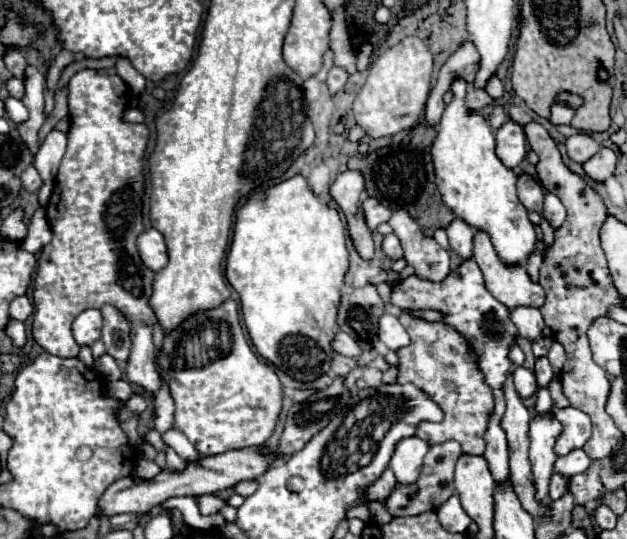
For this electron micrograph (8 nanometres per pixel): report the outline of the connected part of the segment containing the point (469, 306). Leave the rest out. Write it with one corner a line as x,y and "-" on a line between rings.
474,257
464,259
456,269
452,269
444,281
430,281
418,275
410,275
406,277
402,283
394,285
392,289
392,305
400,307
400,309
434,309
442,313
442,323
450,325
452,329
456,329
470,345
470,349
476,355
476,363
478,369
484,375
486,385
492,389
494,393
494,411
490,415
488,421
488,429
486,429
486,451
484,457
490,463
490,471
496,479
496,483
500,483
502,479
508,477
508,443
506,443
506,433
500,425
504,411
506,411
506,401
504,401
504,383
508,379
508,375
512,373
512,361
508,357
510,349
518,339
518,329
510,319
510,309
506,305
502,305
494,295
490,295
490,291
484,285
482,279
482,271
476,265

